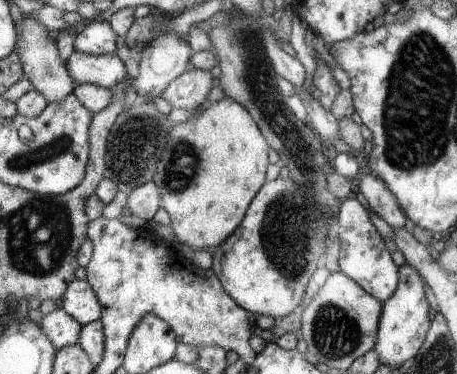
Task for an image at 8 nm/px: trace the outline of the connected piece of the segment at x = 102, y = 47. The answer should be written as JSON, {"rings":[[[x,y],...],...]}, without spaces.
{"rings":[[[92,20],[74,36],[73,49],[95,56],[114,54],[116,36],[108,20]]]}

